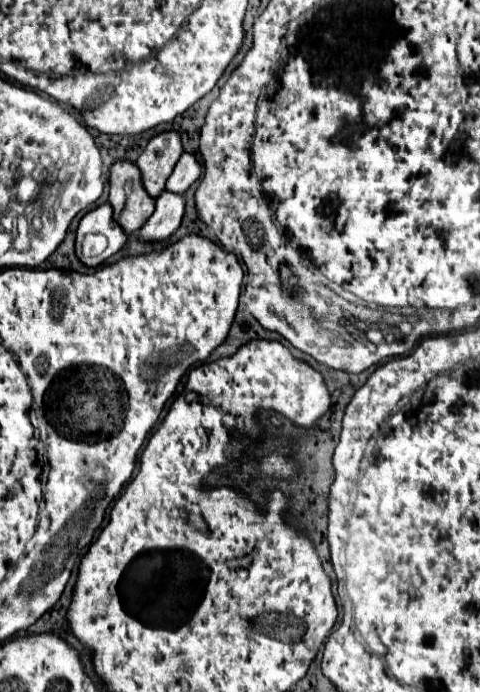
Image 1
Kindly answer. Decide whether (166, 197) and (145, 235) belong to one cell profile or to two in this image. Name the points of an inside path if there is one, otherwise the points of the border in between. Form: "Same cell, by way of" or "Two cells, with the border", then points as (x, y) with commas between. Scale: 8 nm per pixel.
Same cell, by way of (157, 217)

